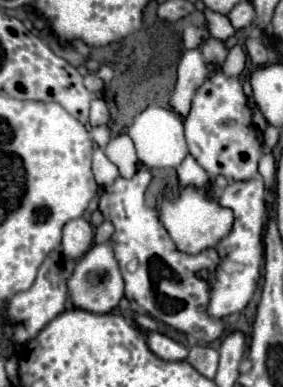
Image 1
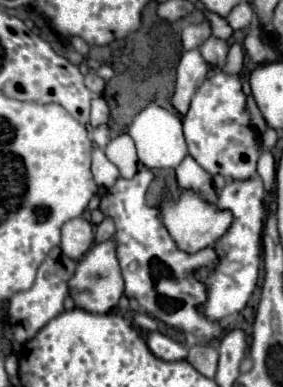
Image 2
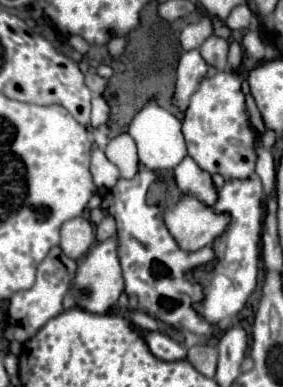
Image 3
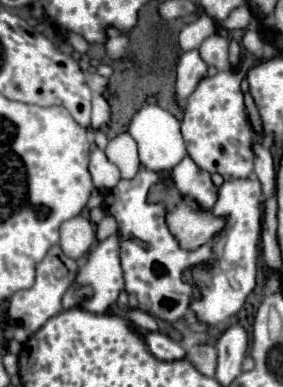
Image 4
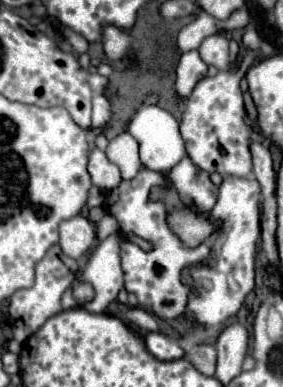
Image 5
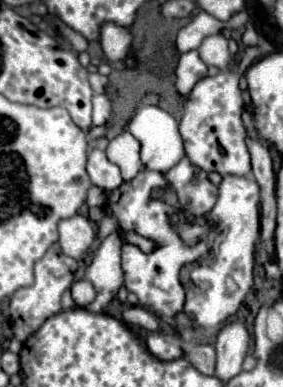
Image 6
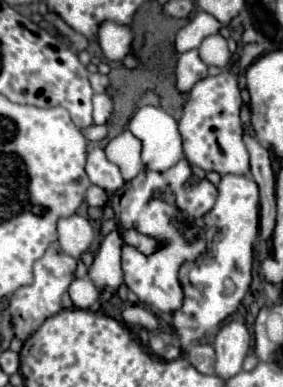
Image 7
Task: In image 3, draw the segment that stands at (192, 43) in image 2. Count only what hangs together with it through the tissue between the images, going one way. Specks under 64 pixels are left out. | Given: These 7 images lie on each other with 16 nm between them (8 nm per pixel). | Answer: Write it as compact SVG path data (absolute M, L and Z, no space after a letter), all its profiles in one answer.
M202 14L202 18L194 24L188 24L180 34L180 46L182 50L194 50L198 48L208 36L214 34L214 22L208 14Z

